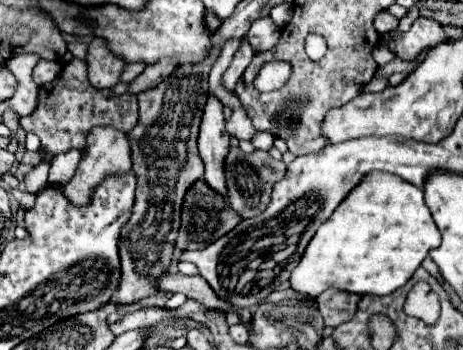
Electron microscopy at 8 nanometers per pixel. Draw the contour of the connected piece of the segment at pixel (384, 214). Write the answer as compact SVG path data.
M371 172L337 206L335 214L319 226L301 262L291 272L291 288L309 296L319 296L327 288L387 296L405 286L439 242L441 234L425 206L423 188L395 174Z

